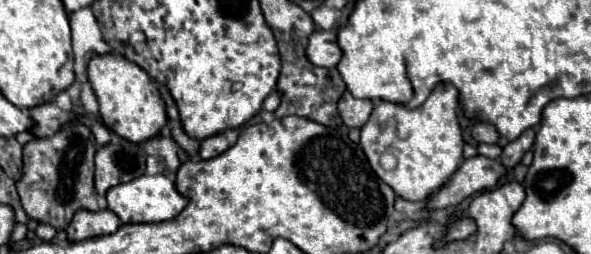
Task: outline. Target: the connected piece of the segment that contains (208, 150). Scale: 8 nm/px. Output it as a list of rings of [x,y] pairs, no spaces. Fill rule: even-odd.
[[[224,133],[214,135],[214,137],[208,137],[208,139],[204,139],[204,141],[202,141],[200,157],[202,157],[202,159],[212,159],[212,157],[216,157],[216,155],[224,153],[228,147],[230,147],[230,145],[228,145],[228,139],[226,139],[226,135],[224,135]]]

